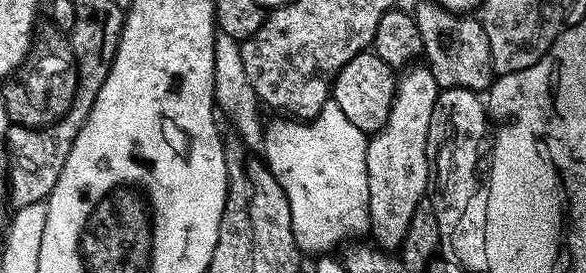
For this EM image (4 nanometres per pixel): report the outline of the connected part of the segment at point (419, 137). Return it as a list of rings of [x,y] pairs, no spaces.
[[[409,65],[397,77],[390,116],[386,116],[386,124],[368,139],[368,225],[375,245],[381,250],[399,251],[406,236],[406,228],[410,228],[410,220],[414,220],[414,208],[418,208],[418,204],[429,193],[426,140],[430,132],[430,112],[434,112],[434,104],[440,91],[440,85],[434,80],[427,65]]]

